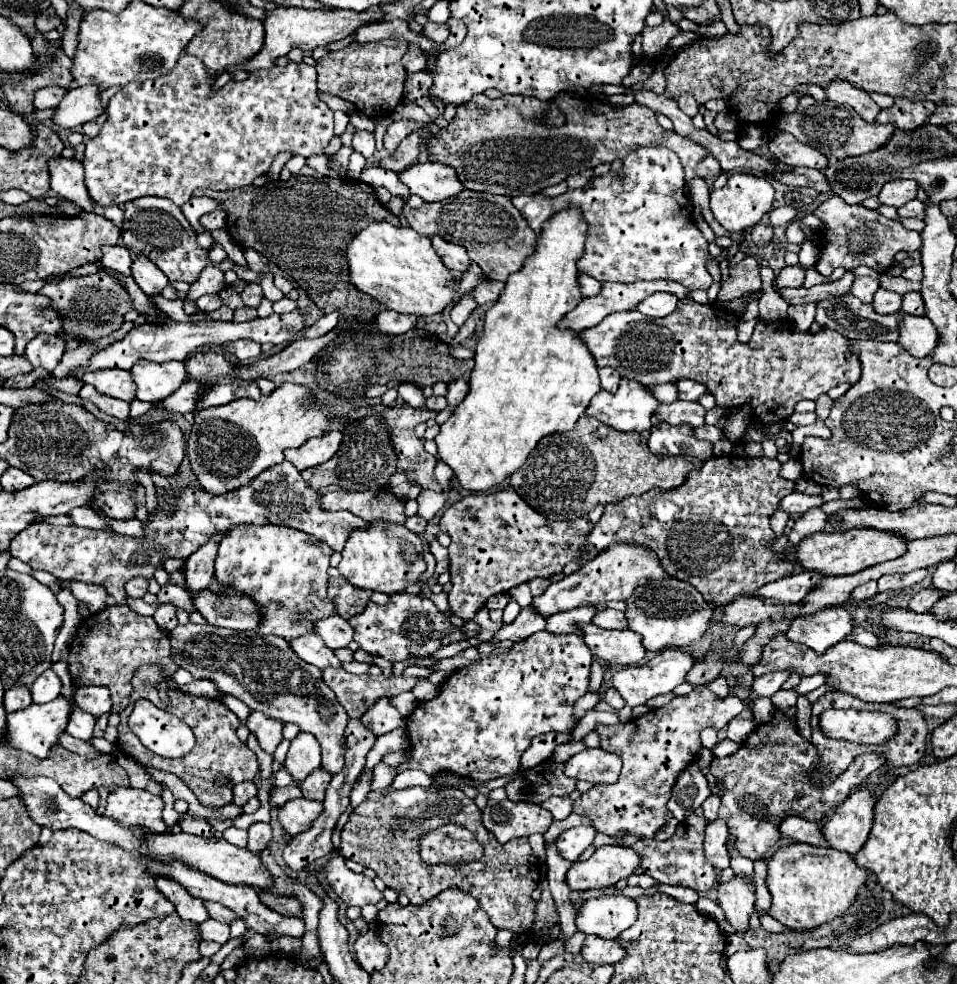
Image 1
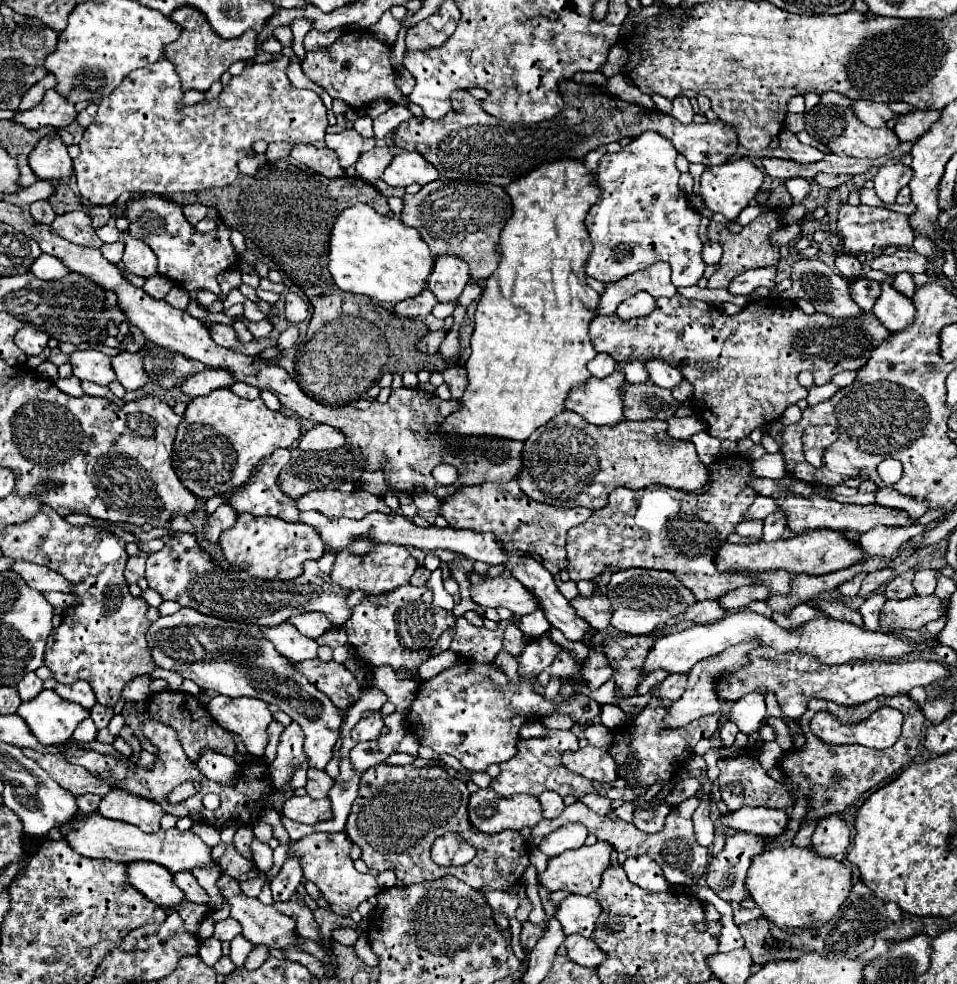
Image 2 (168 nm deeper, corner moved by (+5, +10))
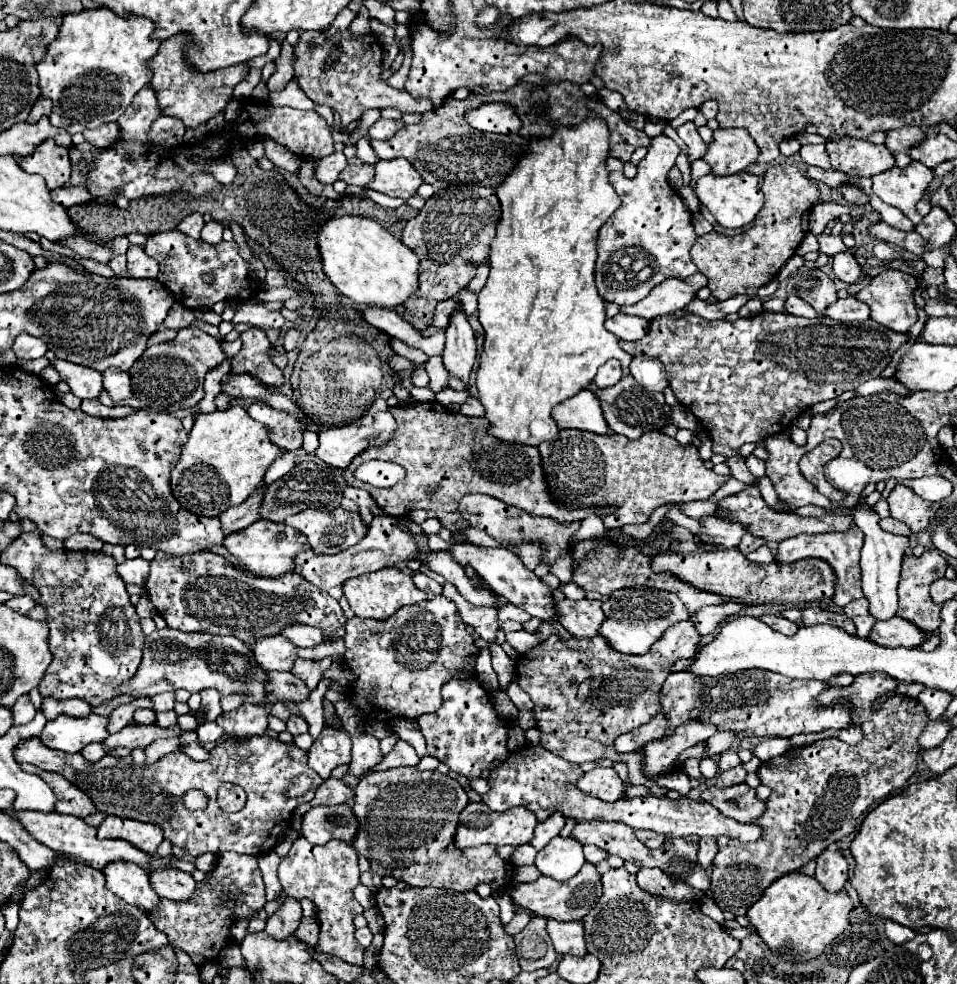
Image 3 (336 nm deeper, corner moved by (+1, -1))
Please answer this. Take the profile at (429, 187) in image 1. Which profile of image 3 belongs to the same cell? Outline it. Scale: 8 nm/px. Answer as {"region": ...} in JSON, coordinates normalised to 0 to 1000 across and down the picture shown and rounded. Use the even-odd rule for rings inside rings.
{"region":[[[421,161],[413,163],[396,163],[392,167],[392,181],[388,183],[390,193],[400,195],[411,201],[429,201],[436,197],[436,191],[442,187],[442,181],[429,169],[429,165]]]}

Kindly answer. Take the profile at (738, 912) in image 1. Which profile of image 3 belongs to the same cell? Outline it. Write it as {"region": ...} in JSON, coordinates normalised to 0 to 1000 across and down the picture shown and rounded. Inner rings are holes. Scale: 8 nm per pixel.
{"region":[[[910,683],[910,685],[894,687],[893,693],[889,697],[866,699],[864,703],[860,703],[856,707],[856,713],[870,715],[879,709],[887,711],[891,717],[891,736],[898,736],[902,740],[902,746],[904,746],[902,752],[896,758],[887,758],[887,756],[879,754],[877,750],[854,752],[847,758],[827,760],[824,764],[816,766],[814,770],[799,774],[791,783],[795,797],[806,799],[806,803],[808,803],[806,809],[801,811],[799,827],[793,833],[789,833],[789,835],[793,835],[793,839],[799,841],[799,846],[797,846],[797,852],[793,852],[791,856],[785,856],[785,858],[762,856],[747,870],[741,911],[747,915],[747,919],[755,927],[766,927],[768,931],[776,931],[791,917],[791,913],[795,913],[797,904],[808,894],[812,894],[818,888],[835,884],[841,876],[845,876],[847,872],[854,872],[866,858],[873,858],[883,848],[889,848],[893,843],[893,835],[900,827],[904,827],[918,815],[927,813],[931,807],[937,807],[946,799],[946,795],[954,789],[954,785],[958,783],[958,768],[962,762],[960,748],[971,734],[971,728],[969,728],[964,715],[958,709],[935,705],[935,707],[927,709],[927,713],[921,717],[921,722],[916,722],[916,724],[910,722],[910,715],[916,708],[935,700],[935,697],[937,697],[937,693],[931,687]]]}

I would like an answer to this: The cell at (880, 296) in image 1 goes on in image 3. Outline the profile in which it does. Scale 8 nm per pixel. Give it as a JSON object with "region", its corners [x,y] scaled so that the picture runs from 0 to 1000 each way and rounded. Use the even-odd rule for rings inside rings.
{"region":[[[883,303],[883,305],[875,305],[873,309],[868,309],[862,321],[877,325],[877,327],[891,327],[891,325],[902,327],[908,323],[908,319],[910,319],[910,313],[904,307],[896,303]]]}

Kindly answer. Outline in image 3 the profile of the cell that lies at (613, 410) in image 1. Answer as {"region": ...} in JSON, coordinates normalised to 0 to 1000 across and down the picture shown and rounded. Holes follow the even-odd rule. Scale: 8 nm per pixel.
{"region":[[[615,394],[584,411],[578,417],[578,425],[584,435],[603,435],[622,441],[636,441],[638,437],[632,429],[628,407]]]}

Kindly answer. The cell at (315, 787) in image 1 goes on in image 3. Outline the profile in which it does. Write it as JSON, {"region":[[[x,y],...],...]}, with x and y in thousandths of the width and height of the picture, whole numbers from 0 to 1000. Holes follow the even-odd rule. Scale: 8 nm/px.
{"region":[[[342,791],[338,793],[338,797],[331,801],[329,811],[325,813],[327,819],[335,819],[335,817],[361,817],[365,815],[369,809],[367,801],[363,801],[356,793],[352,791]]]}

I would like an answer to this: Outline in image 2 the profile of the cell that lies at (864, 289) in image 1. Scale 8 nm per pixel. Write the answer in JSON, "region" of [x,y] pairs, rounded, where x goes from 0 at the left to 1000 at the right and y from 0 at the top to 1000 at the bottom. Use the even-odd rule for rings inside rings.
{"region":[[[879,257],[875,263],[873,263],[873,271],[879,275],[879,279],[883,284],[887,284],[887,288],[891,288],[896,284],[896,279],[900,277],[900,267],[893,259],[885,259],[885,257]]]}

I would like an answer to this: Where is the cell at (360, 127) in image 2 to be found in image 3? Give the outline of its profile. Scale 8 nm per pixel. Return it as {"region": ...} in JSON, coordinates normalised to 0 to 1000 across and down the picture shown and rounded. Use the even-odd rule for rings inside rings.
{"region":[[[379,138],[375,144],[373,144],[373,161],[377,161],[381,167],[392,167],[394,165],[394,157],[388,148],[388,142],[386,138]]]}

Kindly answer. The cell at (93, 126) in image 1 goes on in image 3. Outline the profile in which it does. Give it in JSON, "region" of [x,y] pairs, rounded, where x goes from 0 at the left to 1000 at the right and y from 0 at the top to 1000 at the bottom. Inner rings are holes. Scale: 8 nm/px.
{"region":[[[116,124],[116,126],[108,126],[108,128],[99,130],[99,132],[89,132],[89,134],[87,134],[89,142],[91,142],[93,146],[97,146],[99,150],[114,148],[114,146],[120,142],[120,136],[124,136],[120,124]]]}

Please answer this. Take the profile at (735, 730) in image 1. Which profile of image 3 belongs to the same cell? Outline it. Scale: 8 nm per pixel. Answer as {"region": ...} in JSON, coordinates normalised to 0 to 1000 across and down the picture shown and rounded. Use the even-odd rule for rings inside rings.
{"region":[[[758,762],[753,768],[751,768],[751,783],[762,783],[766,778],[770,778],[774,772],[770,768],[770,762]]]}

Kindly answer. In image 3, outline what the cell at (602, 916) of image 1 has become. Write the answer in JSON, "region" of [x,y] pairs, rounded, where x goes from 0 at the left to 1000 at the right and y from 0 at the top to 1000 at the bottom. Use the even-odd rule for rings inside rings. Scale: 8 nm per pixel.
{"region":[[[574,933],[572,935],[572,947],[574,947],[578,961],[584,970],[601,970],[601,972],[613,970],[611,945],[609,945],[607,935],[584,937],[580,933]]]}

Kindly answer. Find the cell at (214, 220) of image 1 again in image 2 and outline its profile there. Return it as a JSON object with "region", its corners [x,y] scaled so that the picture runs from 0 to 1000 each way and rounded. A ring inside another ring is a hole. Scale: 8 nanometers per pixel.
{"region":[[[210,206],[193,208],[193,210],[191,210],[191,218],[195,221],[195,225],[197,225],[200,229],[206,229],[206,227],[214,221],[214,216],[216,216],[216,210],[210,208]]]}

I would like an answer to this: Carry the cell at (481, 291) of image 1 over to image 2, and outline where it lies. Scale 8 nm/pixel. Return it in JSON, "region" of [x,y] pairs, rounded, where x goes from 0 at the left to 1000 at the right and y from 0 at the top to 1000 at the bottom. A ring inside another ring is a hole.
{"region":[[[458,307],[452,313],[451,319],[458,324],[466,324],[468,321],[472,320],[473,316],[478,312],[478,308],[461,308]]]}

